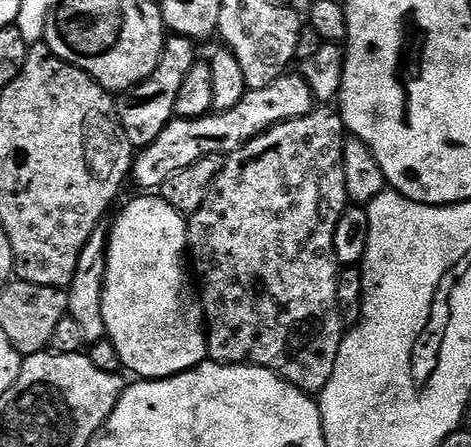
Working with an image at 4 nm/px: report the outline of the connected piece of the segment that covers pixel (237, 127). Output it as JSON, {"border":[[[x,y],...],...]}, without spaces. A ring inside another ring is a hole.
{"border":[[[287,71],[280,74],[268,87],[247,89],[244,99],[232,107],[232,111],[215,113],[196,119],[177,118],[156,135],[152,144],[147,145],[134,158],[132,181],[142,191],[161,190],[164,179],[176,175],[176,171],[184,171],[184,167],[192,167],[200,159],[217,153],[229,155],[242,149],[249,141],[256,139],[273,125],[279,125],[292,119],[306,117],[316,108],[314,92],[301,72]]]}

